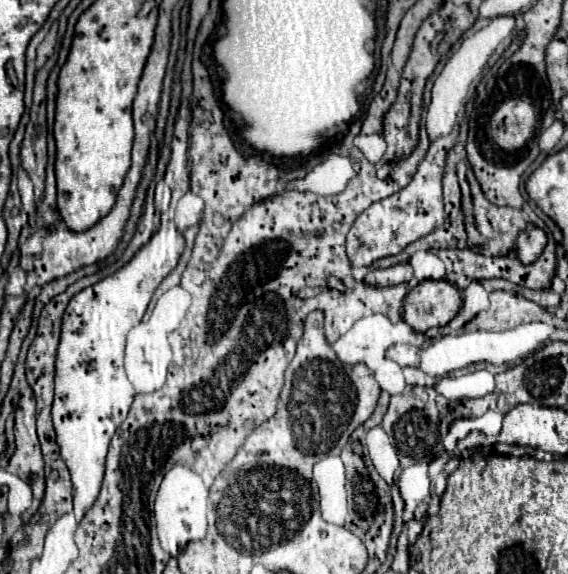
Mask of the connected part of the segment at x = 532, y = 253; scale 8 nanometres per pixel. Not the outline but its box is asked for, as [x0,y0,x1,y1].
[516,224,548,264]

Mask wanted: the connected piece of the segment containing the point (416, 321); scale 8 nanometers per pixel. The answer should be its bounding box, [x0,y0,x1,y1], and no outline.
[402,280,460,332]

